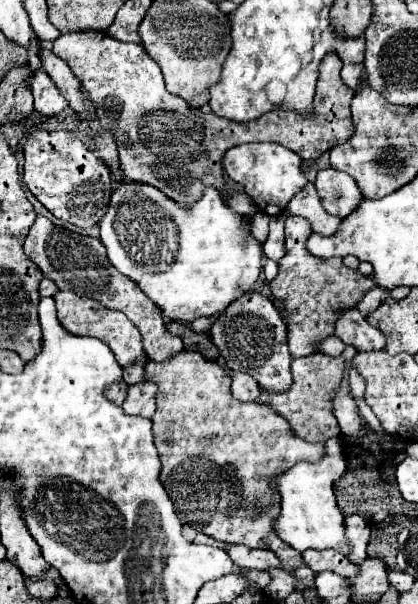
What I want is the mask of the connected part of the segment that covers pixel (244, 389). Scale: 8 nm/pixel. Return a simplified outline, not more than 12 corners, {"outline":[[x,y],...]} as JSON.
{"outline":[[233,374],[231,392],[241,402],[257,402],[261,388],[253,376]]}

